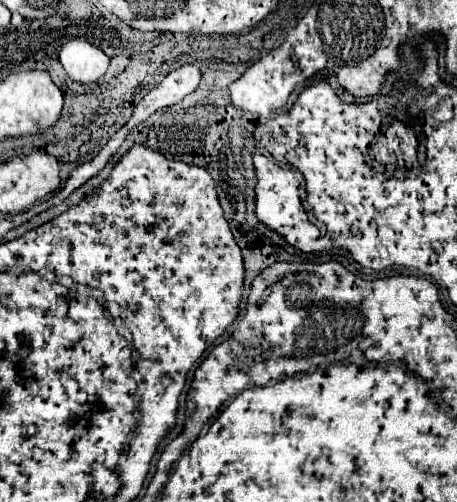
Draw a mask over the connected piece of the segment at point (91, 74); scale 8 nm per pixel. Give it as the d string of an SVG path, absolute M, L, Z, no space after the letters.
M70 40L58 54L66 74L80 84L100 80L110 66L110 58L86 40Z

